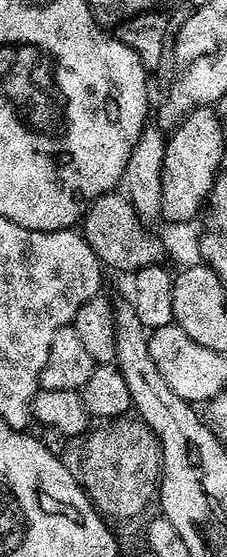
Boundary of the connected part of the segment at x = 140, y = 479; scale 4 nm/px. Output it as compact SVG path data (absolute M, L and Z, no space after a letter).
M135 416L116 417L99 428L90 431L82 441L83 450L72 467L75 480L100 514L133 514L162 479L163 452L159 440L153 436L151 428Z

